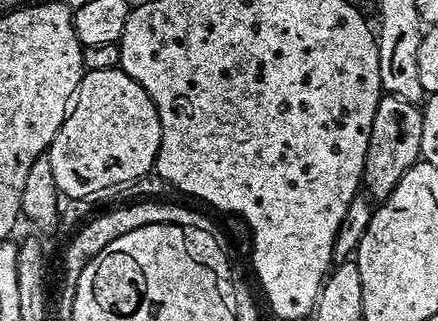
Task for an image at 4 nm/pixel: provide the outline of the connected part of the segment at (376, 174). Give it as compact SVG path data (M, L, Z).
M384 93L377 104L377 112L373 112L373 128L369 132L369 148L365 152L365 168L363 169L362 189L372 199L382 200L388 198L397 188L397 180L409 172L412 164L421 158L421 120L422 109L416 103L400 98L397 94Z

